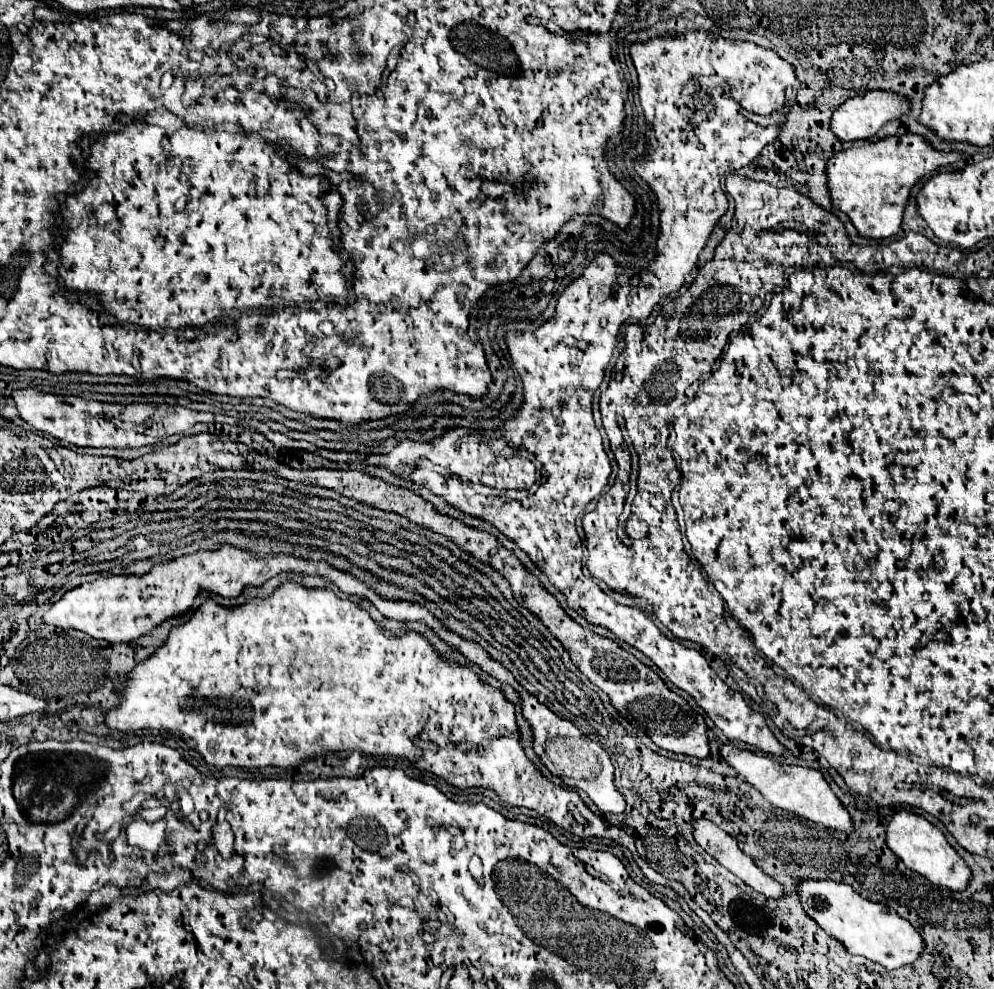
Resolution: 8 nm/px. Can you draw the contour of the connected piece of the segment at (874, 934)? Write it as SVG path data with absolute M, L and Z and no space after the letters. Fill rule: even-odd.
M792 877L804 913L814 919L828 937L844 945L850 955L862 955L886 969L896 969L906 963L914 963L924 949L920 933L902 919L894 909L882 903L872 903L858 895L850 885L838 881L820 881L812 877Z

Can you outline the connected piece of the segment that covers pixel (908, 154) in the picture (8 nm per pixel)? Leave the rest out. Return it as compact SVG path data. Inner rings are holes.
M904 133L884 137L864 147L852 147L836 153L826 165L826 183L832 205L846 213L862 237L886 239L898 233L910 189L930 171L956 163L960 153L942 153L932 149L920 135Z

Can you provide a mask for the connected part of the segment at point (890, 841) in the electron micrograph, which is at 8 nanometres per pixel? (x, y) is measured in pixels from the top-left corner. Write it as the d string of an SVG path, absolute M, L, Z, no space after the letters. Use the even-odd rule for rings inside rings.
M900 809L888 819L886 845L888 845L888 849L892 849L892 853L896 853L896 857L900 861L904 861L904 865L908 869L924 875L934 885L946 887L950 891L962 891L970 883L972 871L962 861L962 857L950 847L946 837L942 835L942 831L936 829L932 823L928 823L924 817L920 817L916 813Z

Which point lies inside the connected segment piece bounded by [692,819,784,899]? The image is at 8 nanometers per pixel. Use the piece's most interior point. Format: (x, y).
(717, 843)

